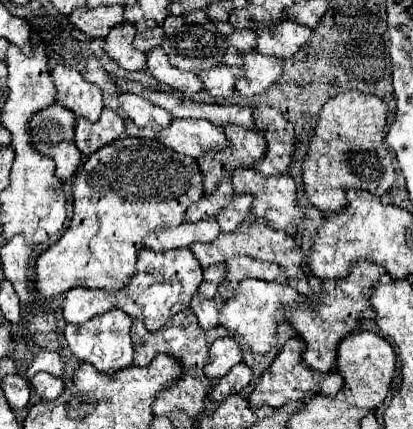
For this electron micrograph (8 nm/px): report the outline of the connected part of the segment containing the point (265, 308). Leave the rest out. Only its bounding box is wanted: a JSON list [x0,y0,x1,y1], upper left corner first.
[219,280,307,354]

